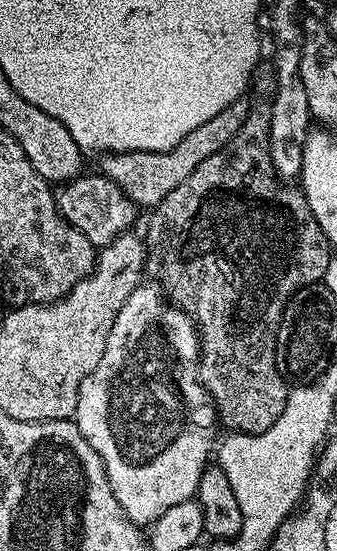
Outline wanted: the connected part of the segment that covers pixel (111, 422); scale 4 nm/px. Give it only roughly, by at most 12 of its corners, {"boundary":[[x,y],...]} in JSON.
{"boundary":[[130,292],[76,427],[125,516],[196,498],[217,441],[198,327]]}

